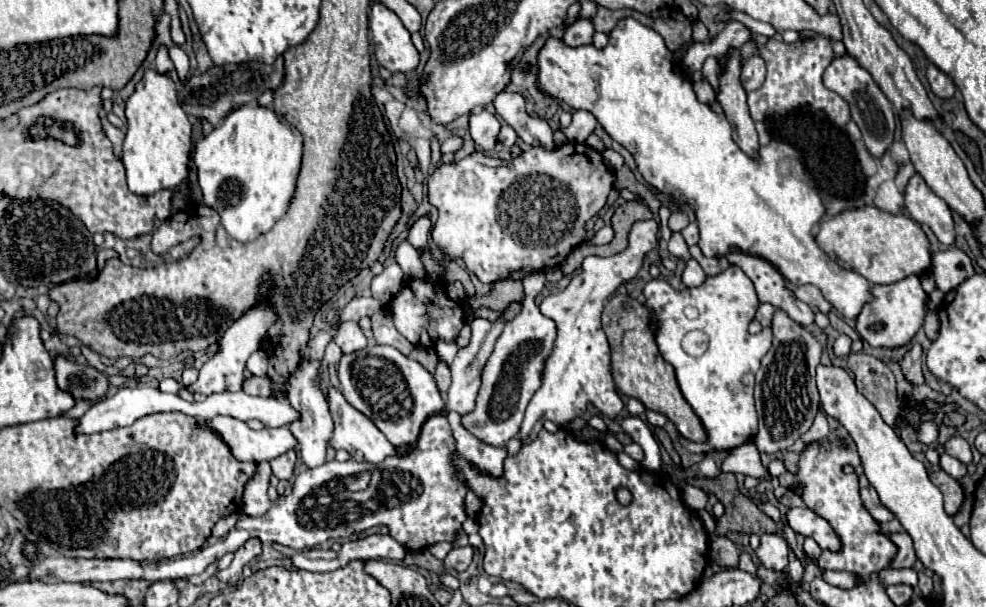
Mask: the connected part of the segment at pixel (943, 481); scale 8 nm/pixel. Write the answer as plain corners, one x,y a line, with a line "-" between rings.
941,470
933,472
929,478
945,496
945,512
949,516
955,516
963,504
963,498
965,498
961,484
957,480
953,480
947,472
941,472

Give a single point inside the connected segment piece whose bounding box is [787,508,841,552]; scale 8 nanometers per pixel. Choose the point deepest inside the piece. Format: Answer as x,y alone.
804,521

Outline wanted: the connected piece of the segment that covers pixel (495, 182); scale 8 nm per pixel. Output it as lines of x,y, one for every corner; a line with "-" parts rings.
565,142
551,150
531,148
509,164
499,164
485,152
473,152
467,158
451,164
441,164
427,180
427,198
439,210
437,224
431,232
433,240
443,246
447,256
461,256
467,270
483,284
515,278
523,280
533,272
559,268
569,252
589,240
585,222
599,214
611,192
615,174
605,158
587,144

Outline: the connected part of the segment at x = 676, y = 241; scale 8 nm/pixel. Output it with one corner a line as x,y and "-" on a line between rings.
673,232
673,234
671,234
669,252
671,252
673,256
677,256
677,258
683,258
683,260
691,258
691,254
689,254
689,250
687,250
687,244
685,244
685,240
683,240
683,236
681,236
681,232

